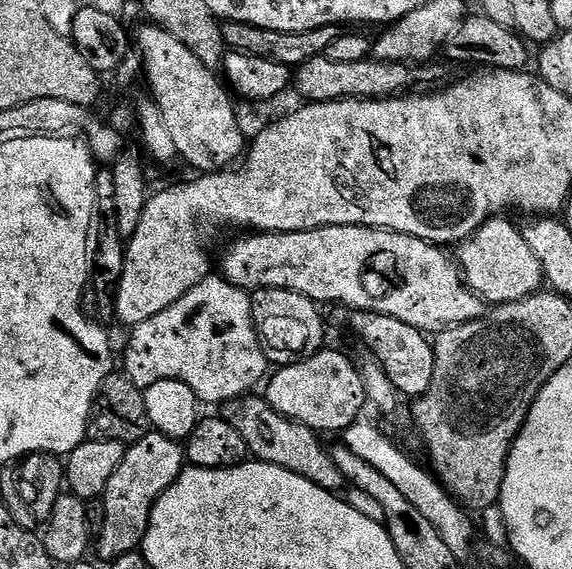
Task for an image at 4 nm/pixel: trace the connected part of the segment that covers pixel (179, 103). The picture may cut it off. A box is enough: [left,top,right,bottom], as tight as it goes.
[137,23,245,174]

